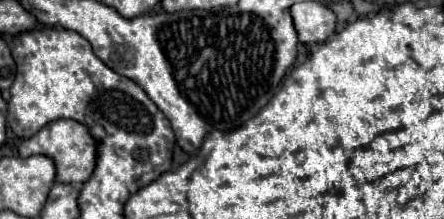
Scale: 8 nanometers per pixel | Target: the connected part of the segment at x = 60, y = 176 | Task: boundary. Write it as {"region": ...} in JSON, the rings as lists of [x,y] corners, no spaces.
{"region":[[[55,120],[43,126],[35,136],[27,138],[19,146],[19,156],[27,158],[33,154],[45,154],[51,156],[57,164],[57,180],[65,184],[83,184],[91,178],[97,166],[97,140],[91,134],[91,130],[75,120]]]}

